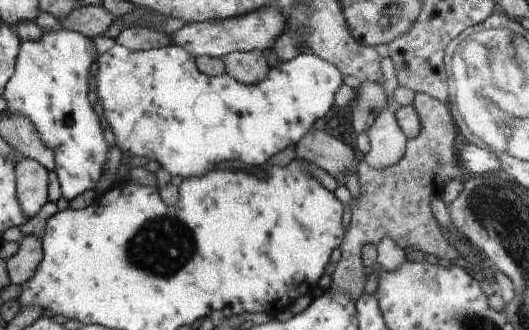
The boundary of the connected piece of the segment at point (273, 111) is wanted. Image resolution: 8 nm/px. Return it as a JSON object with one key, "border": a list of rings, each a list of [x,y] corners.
{"border":[[[115,44],[110,50],[103,54],[98,54],[95,62],[98,65],[98,70],[95,75],[97,100],[103,108],[104,115],[115,136],[116,146],[118,146],[123,155],[132,157],[140,156],[140,158],[144,156],[148,158],[148,160],[158,162],[172,178],[180,176],[182,180],[188,180],[188,178],[192,178],[192,176],[204,176],[204,172],[208,172],[214,164],[222,162],[222,160],[244,160],[244,162],[248,162],[250,166],[254,166],[254,164],[264,164],[264,162],[268,162],[268,159],[272,158],[274,154],[282,152],[282,150],[285,150],[290,145],[297,145],[298,142],[310,132],[310,129],[314,128],[315,125],[324,124],[330,117],[332,106],[334,105],[334,96],[343,83],[338,68],[330,64],[330,62],[318,58],[314,53],[299,54],[292,60],[281,62],[279,68],[274,67],[269,70],[264,80],[261,80],[258,84],[251,85],[238,82],[238,80],[228,76],[226,73],[216,77],[202,74],[196,66],[195,56],[188,54],[184,48],[174,45],[134,52],[133,50],[126,50],[124,46]]]}

